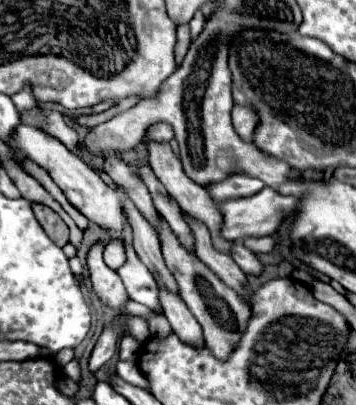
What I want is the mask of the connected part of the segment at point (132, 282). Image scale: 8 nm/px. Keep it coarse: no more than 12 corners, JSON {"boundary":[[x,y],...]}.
{"boundary":[[125,226],[129,258],[117,270],[127,296],[147,308],[159,306],[153,276],[137,258]]}

